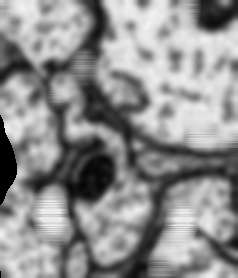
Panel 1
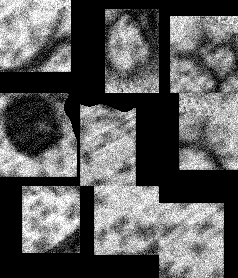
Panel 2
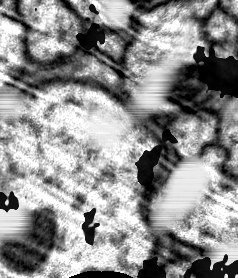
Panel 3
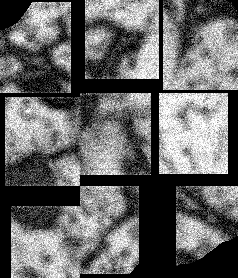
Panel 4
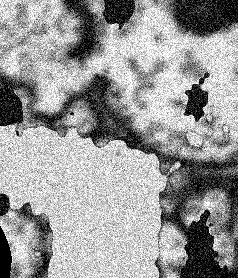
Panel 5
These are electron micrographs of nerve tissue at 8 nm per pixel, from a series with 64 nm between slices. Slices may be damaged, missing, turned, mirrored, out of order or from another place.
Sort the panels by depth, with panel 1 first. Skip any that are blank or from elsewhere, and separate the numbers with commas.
1, 2, 3, 4, 5

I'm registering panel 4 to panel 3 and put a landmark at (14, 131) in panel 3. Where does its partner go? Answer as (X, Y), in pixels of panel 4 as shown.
(237, 198)

